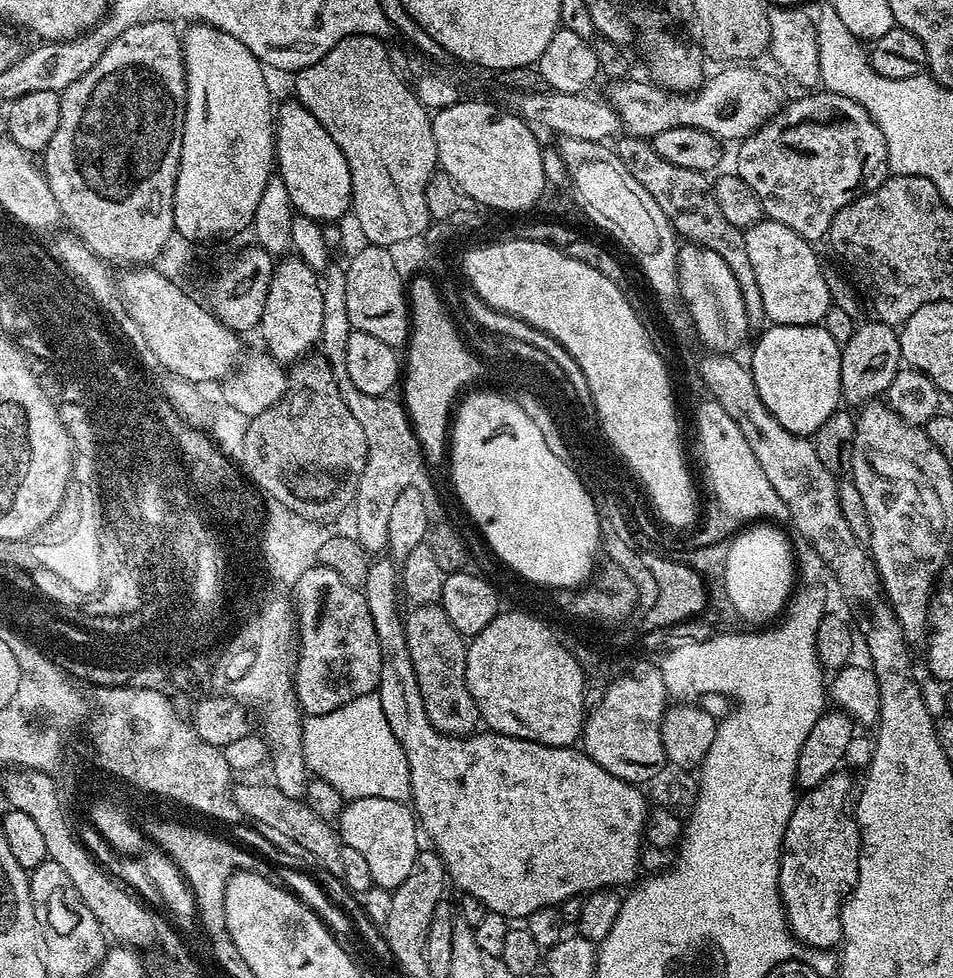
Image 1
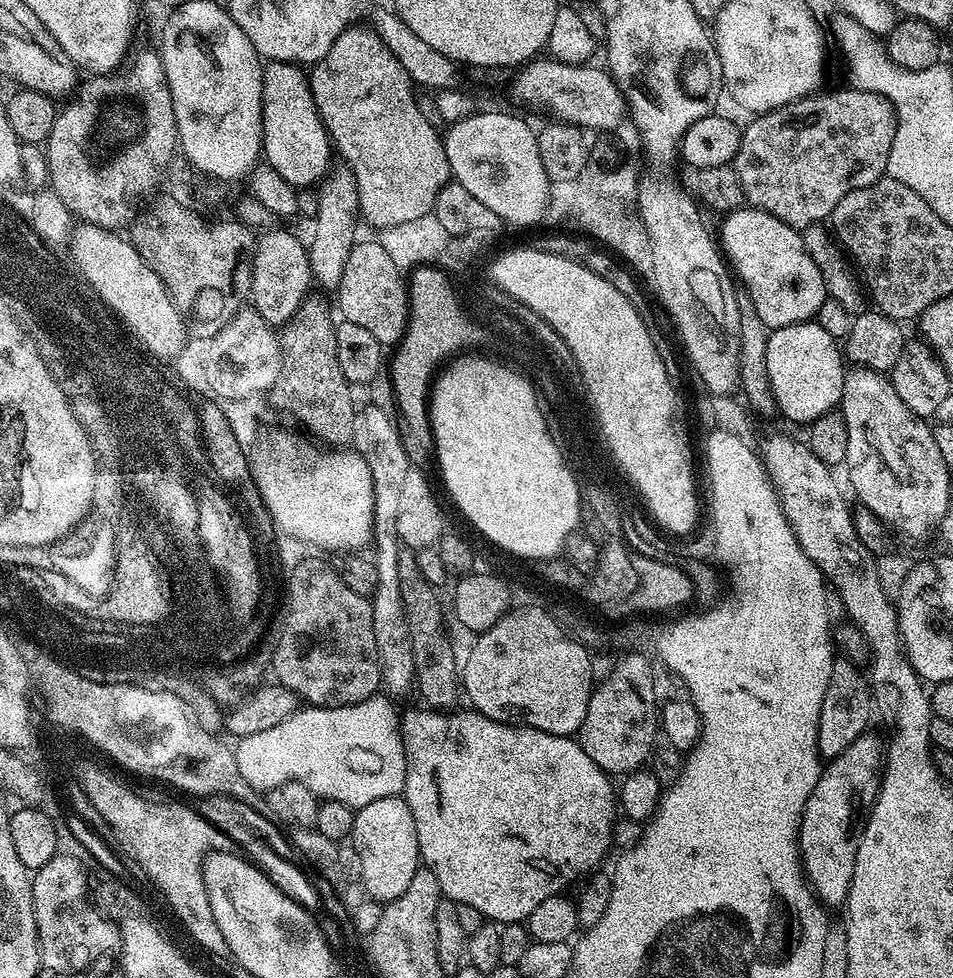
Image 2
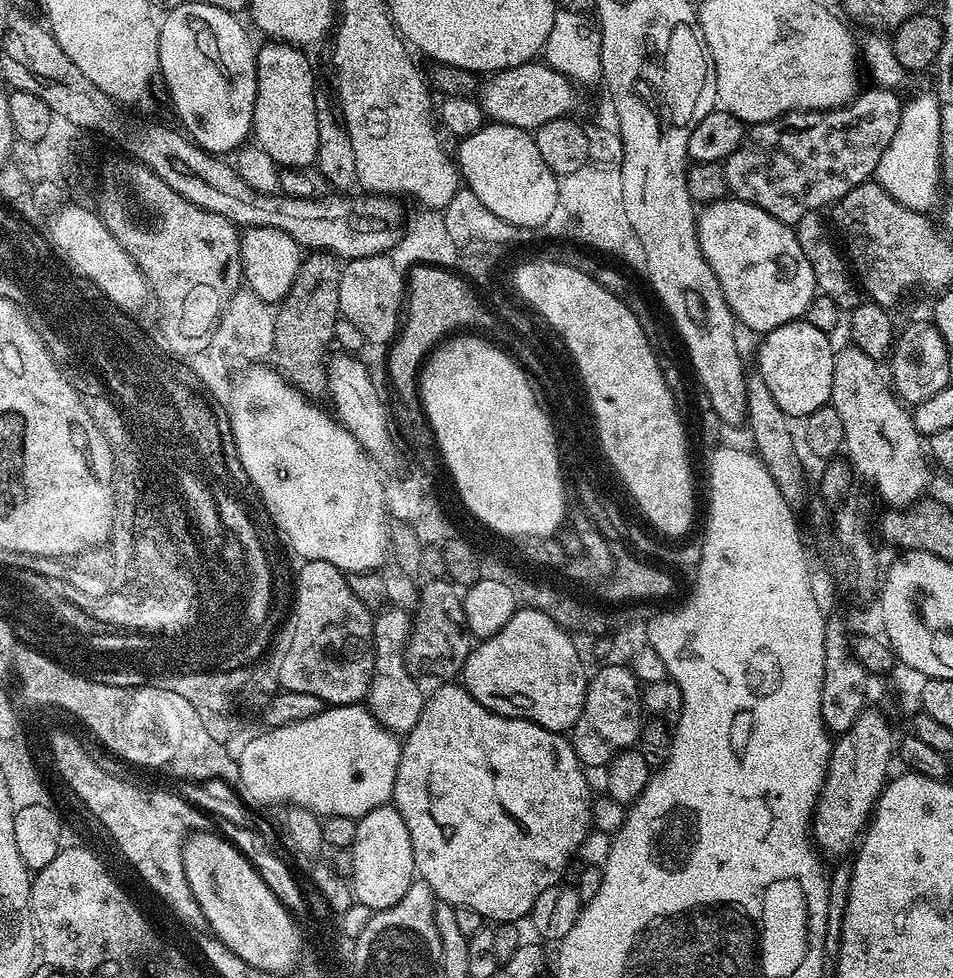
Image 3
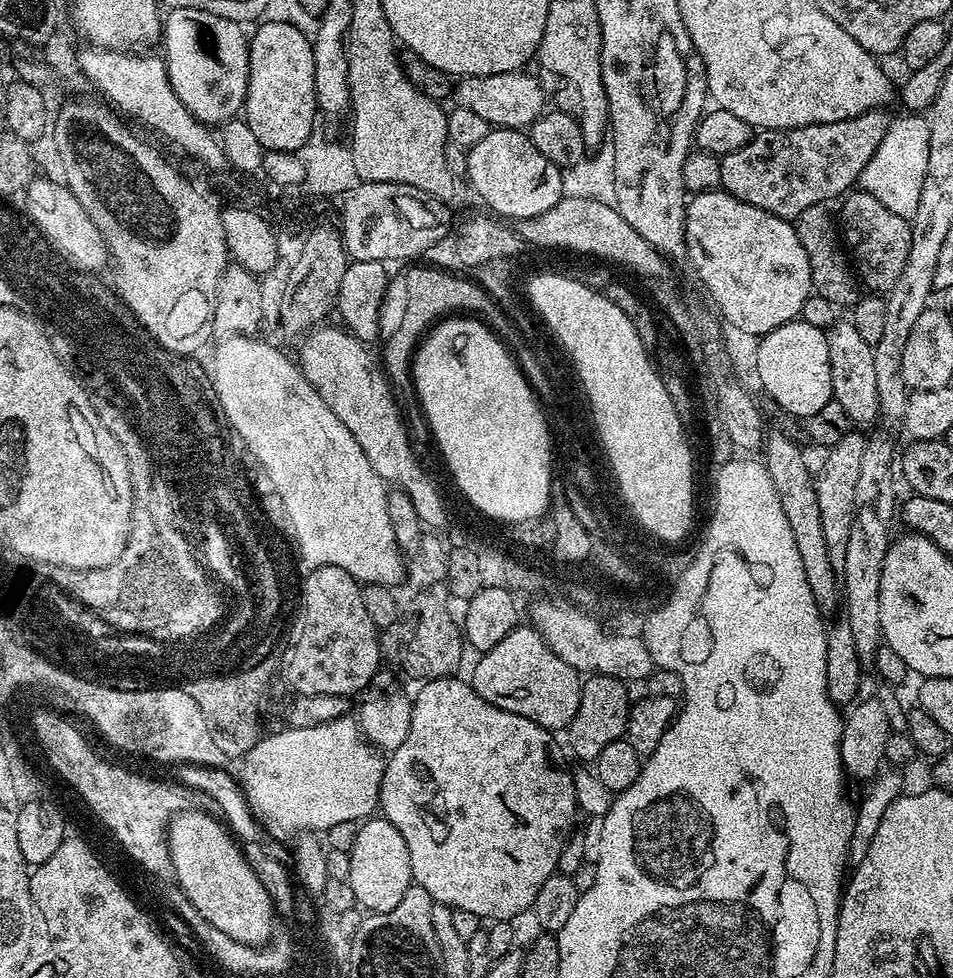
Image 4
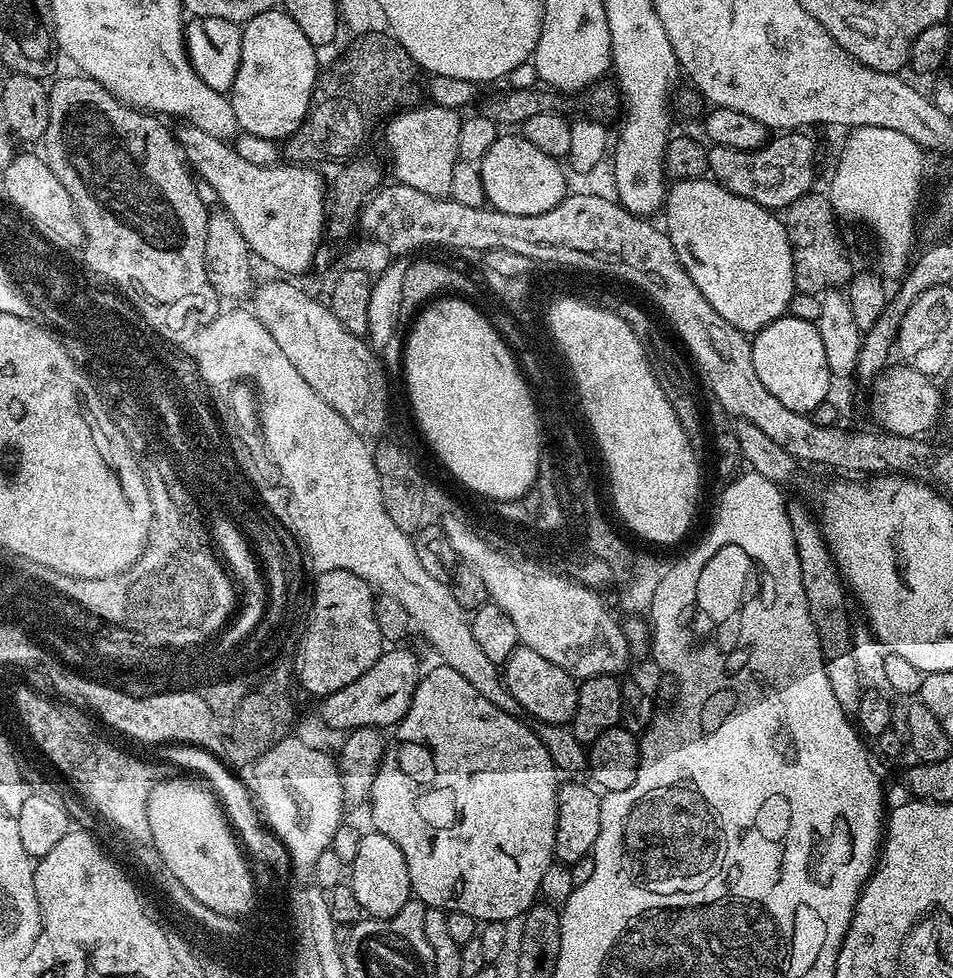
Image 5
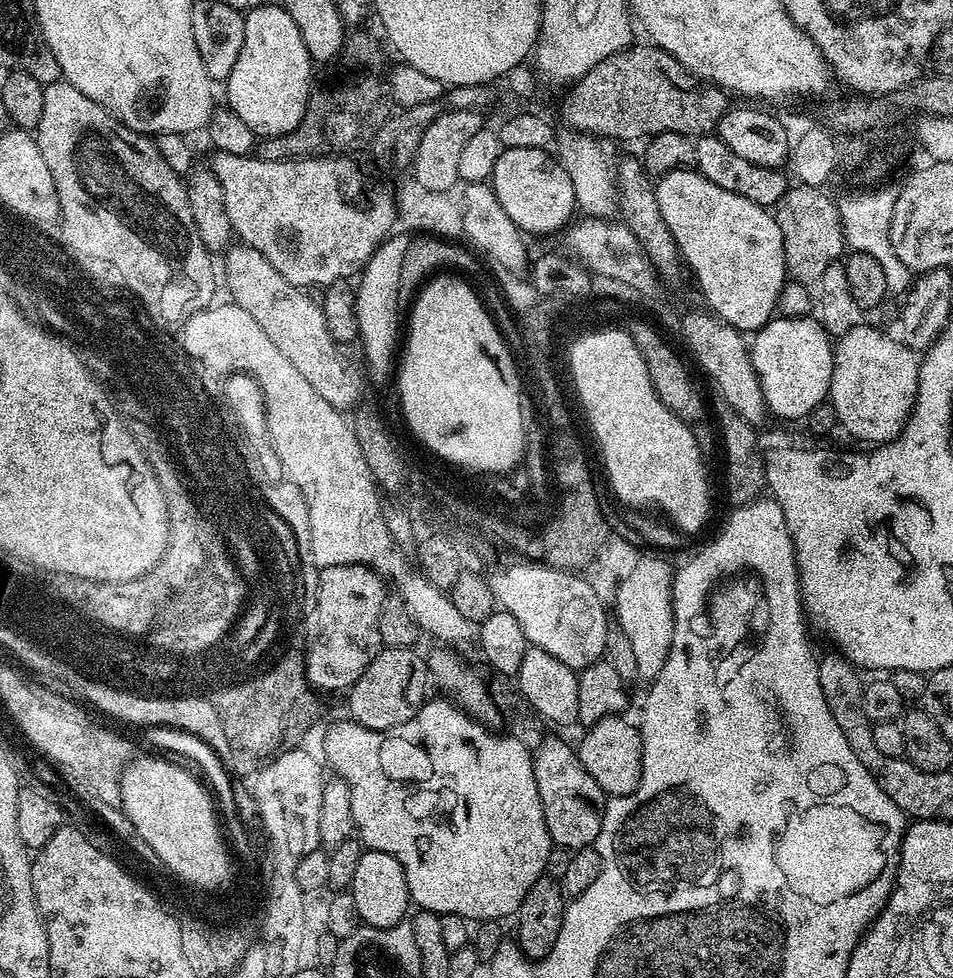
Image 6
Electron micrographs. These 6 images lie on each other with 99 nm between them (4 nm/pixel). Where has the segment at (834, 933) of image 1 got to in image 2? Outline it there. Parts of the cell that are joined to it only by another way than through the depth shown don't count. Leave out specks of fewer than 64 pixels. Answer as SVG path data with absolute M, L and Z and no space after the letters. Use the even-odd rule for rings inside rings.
M871 734L859 736L842 750L842 754L823 765L818 782L802 810L798 833L799 866L807 887L821 905L836 908L840 904L841 907L848 899L854 878L858 825L862 813L875 799L881 775L882 740L880 744L879 738Z

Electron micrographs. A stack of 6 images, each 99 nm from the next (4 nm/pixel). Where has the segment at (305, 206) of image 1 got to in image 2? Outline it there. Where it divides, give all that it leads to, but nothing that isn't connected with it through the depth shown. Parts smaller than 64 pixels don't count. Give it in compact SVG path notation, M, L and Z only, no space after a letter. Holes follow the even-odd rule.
M281 60L264 64L262 156L297 190L308 190L319 185L330 171L332 156L334 160L332 142L318 114L318 106L314 106L314 94L308 77L309 73L298 64L287 64Z

